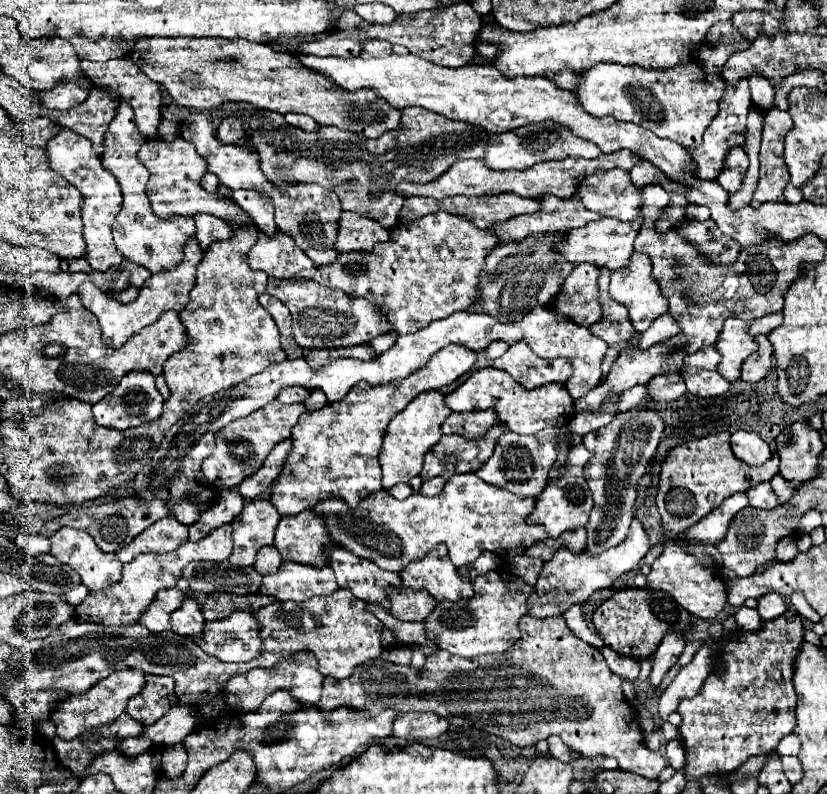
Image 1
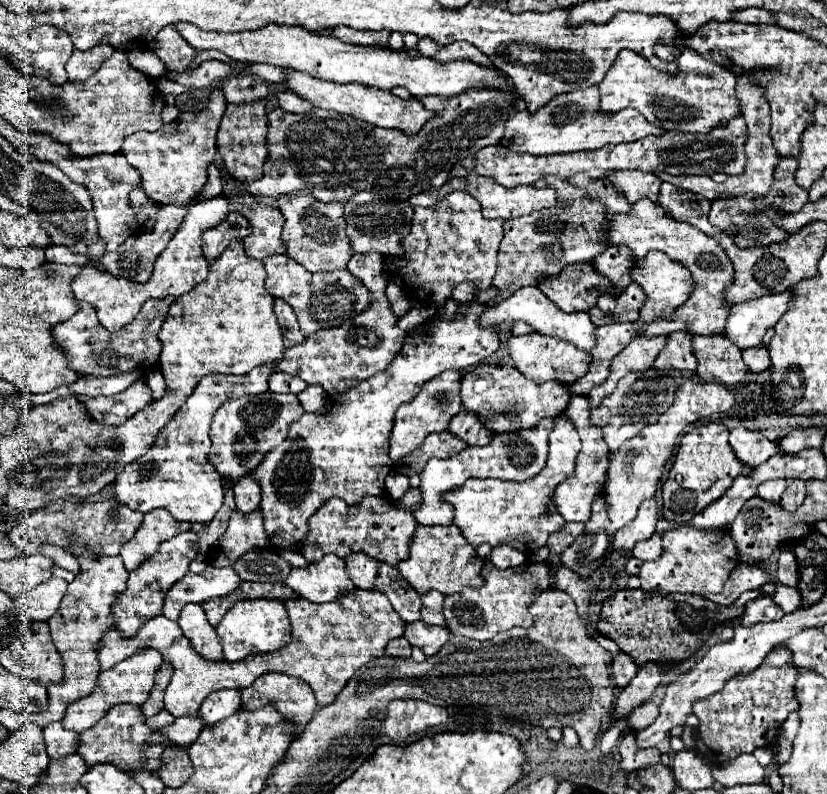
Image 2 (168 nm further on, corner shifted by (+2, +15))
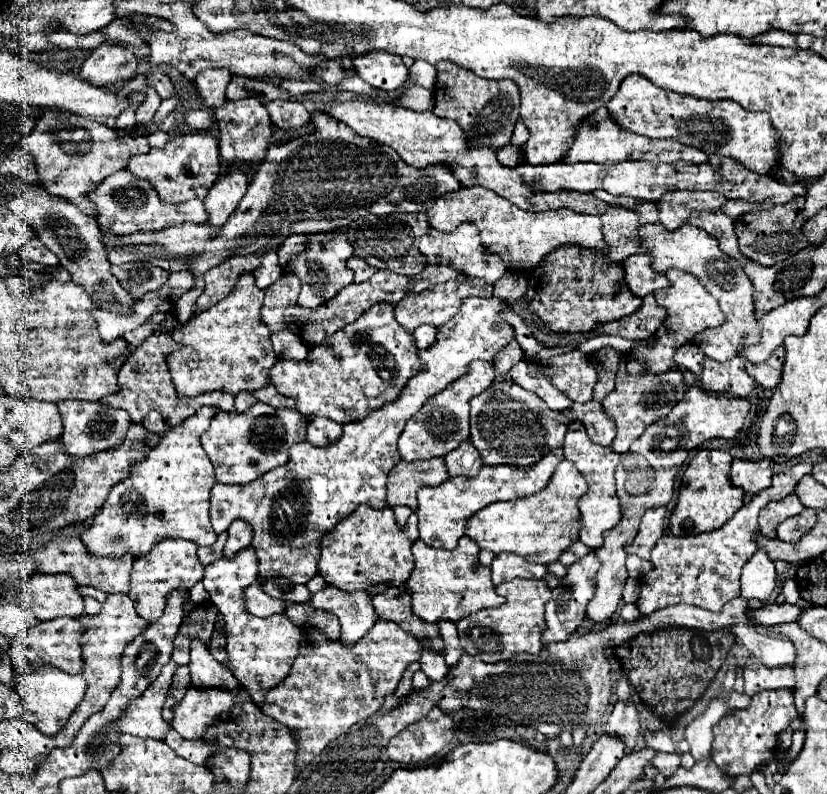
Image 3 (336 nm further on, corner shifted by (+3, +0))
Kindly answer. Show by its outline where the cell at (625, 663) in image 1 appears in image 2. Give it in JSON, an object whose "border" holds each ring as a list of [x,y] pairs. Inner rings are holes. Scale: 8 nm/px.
{"border":[[[618,653],[614,657],[614,663],[612,663],[612,677],[614,677],[614,685],[616,687],[624,687],[634,675],[636,675],[638,667],[636,663],[630,659],[628,653]]]}

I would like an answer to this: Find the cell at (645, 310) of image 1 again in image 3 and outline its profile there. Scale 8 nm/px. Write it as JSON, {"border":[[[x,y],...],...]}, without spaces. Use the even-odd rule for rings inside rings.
{"border":[[[669,270],[667,278],[669,278],[671,286],[655,292],[657,304],[661,304],[667,310],[667,314],[669,314],[665,324],[653,336],[655,346],[639,346],[639,348],[631,350],[631,354],[641,364],[645,364],[649,372],[655,372],[655,374],[661,374],[661,372],[673,368],[671,366],[673,364],[673,354],[675,354],[675,350],[679,346],[691,342],[705,328],[713,328],[713,326],[725,322],[725,314],[717,306],[717,300],[705,290],[705,286],[693,274],[683,272],[683,270]]]}

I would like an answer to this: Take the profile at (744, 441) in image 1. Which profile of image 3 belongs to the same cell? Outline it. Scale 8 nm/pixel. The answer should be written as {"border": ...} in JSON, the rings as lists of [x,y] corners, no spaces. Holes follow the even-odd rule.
{"border":[[[735,460],[731,466],[731,482],[735,486],[741,486],[747,494],[757,494],[759,490],[769,488],[771,476],[771,468],[763,470],[759,462]]]}

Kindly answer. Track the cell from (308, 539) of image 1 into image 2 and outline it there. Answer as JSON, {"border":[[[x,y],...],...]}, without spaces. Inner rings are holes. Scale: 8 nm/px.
{"border":[[[364,497],[362,503],[350,507],[342,499],[328,499],[308,521],[310,531],[306,541],[300,545],[302,557],[308,563],[320,561],[324,555],[334,553],[338,557],[348,557],[350,551],[362,551],[374,559],[386,561],[388,565],[398,565],[410,553],[410,537],[416,531],[416,519],[406,509],[396,509],[390,501],[382,497]]]}

